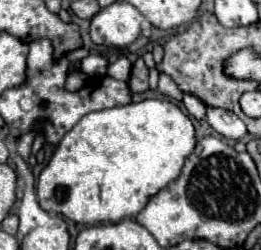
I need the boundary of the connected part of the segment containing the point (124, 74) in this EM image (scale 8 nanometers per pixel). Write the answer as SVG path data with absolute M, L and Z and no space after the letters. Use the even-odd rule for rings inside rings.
M118 58L114 64L108 66L108 76L112 78L118 78L118 80L128 80L130 78L130 70L132 70L132 64L128 58Z

